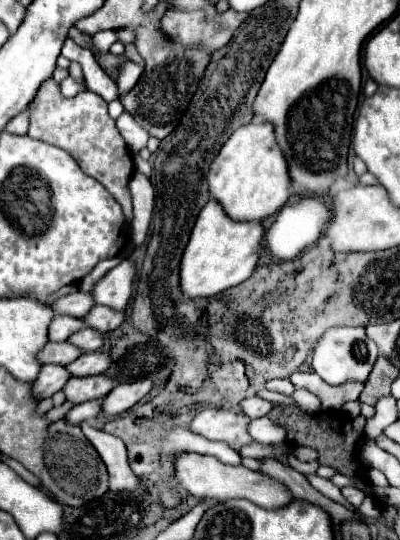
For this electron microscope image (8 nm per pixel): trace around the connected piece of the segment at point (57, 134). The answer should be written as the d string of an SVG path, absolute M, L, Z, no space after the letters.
M52 77L46 79L38 89L38 95L30 109L28 135L32 139L40 139L44 143L68 151L78 161L78 165L86 175L100 181L118 199L118 203L124 209L126 221L132 221L134 215L132 215L132 197L130 197L128 181L134 173L134 161L130 157L126 141L116 129L116 121L108 115L106 101L100 95L94 93L94 97L82 97L80 93L72 99L66 99L60 93L60 85Z

